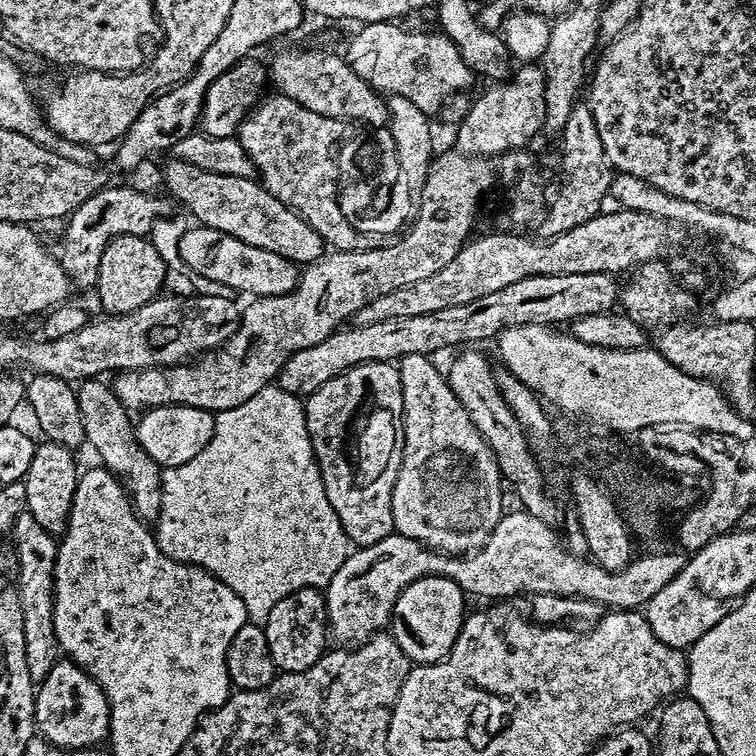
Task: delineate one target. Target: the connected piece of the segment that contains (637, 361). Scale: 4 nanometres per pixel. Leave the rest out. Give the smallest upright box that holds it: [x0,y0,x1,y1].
[498,324,753,438]

